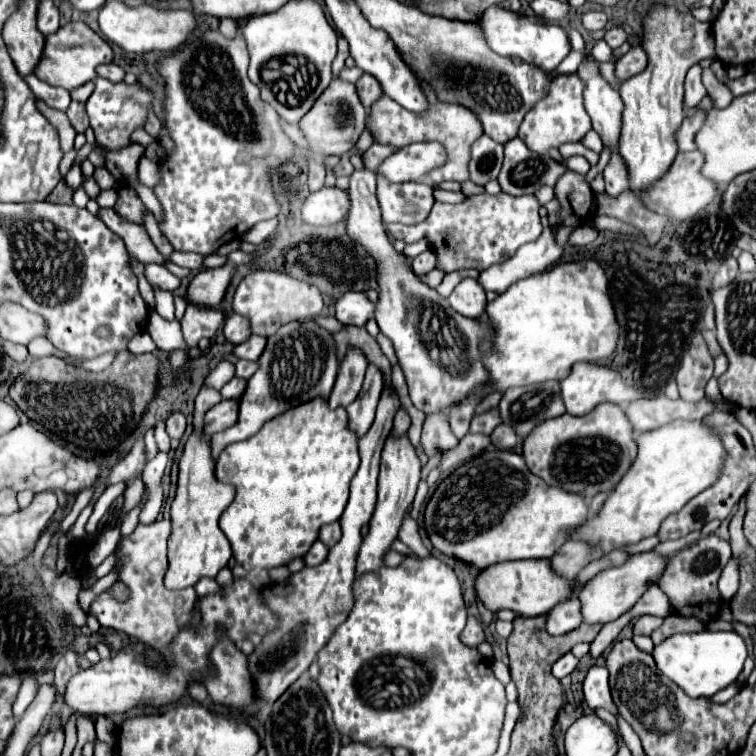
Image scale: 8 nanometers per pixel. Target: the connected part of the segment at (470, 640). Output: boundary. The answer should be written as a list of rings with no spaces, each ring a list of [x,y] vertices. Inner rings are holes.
[[[475,616],[467,618],[467,626],[461,632],[461,642],[465,646],[471,646],[471,648],[477,648],[481,642],[485,642],[485,632]]]

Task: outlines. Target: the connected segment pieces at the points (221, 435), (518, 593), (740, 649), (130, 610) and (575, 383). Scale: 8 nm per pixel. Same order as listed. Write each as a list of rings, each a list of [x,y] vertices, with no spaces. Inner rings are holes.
[[[315,320],[289,322],[283,328],[279,328],[273,336],[267,338],[267,348],[259,358],[259,370],[247,382],[247,390],[241,396],[237,424],[229,430],[217,432],[211,438],[213,458],[217,458],[227,444],[257,434],[267,420],[283,414],[285,410],[303,404],[313,396],[327,398],[335,384],[337,370],[339,360],[333,332],[321,328]]]
[[[515,560],[491,564],[491,568],[483,568],[475,578],[475,592],[487,610],[513,610],[517,616],[547,614],[555,604],[567,600],[571,590],[571,580],[557,576],[547,560]]]
[[[689,632],[689,634],[675,634],[663,640],[653,648],[653,654],[657,668],[673,680],[679,688],[685,690],[691,698],[709,698],[717,694],[719,690],[733,684],[743,670],[743,662],[747,658],[745,642],[735,632]]]
[[[161,518],[151,524],[137,524],[137,528],[121,540],[117,548],[119,558],[119,582],[127,586],[127,600],[117,600],[111,590],[103,590],[91,602],[89,614],[99,620],[101,626],[125,632],[153,648],[165,650],[165,646],[179,634],[183,626],[193,618],[193,606],[197,602],[195,588],[183,592],[167,592],[163,578],[167,572],[167,536],[171,522]]]
[[[577,362],[571,370],[571,374],[561,380],[561,396],[565,402],[565,408],[569,414],[573,416],[583,416],[587,412],[591,412],[597,404],[601,402],[629,402],[635,398],[633,388],[629,388],[621,374],[617,370],[613,370],[611,366],[601,366],[601,364],[591,364],[591,362]]]

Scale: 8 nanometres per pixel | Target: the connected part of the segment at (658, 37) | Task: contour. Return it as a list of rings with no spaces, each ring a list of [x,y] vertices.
[[[655,4],[643,20],[641,46],[647,52],[647,68],[625,80],[619,88],[625,102],[623,130],[619,152],[625,158],[631,190],[641,192],[657,182],[677,156],[675,132],[685,118],[683,112],[683,80],[687,70],[703,58],[715,56],[715,38],[711,22],[699,22],[691,14],[683,14],[675,6]]]

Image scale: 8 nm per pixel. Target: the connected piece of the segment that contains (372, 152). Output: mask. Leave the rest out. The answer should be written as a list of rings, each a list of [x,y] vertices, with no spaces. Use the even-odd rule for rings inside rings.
[[[373,144],[361,158],[363,158],[363,162],[369,170],[375,170],[387,156],[391,156],[395,152],[397,152],[397,148],[389,148],[389,146],[383,146],[383,144]]]

